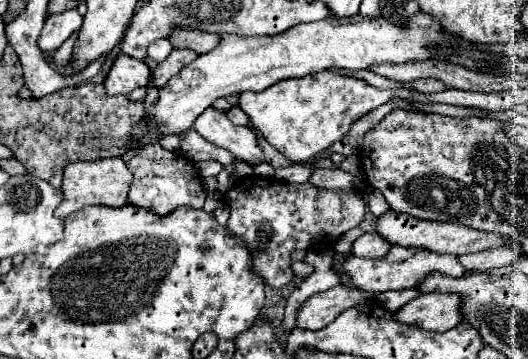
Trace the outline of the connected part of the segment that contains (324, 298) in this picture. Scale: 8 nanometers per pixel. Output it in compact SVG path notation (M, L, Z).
M337 284L335 288L319 292L301 304L297 326L305 330L321 330L329 322L333 322L341 312L369 300L375 300L375 298L363 290L345 288L343 284Z

